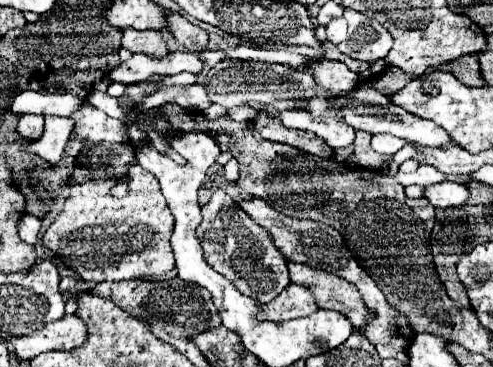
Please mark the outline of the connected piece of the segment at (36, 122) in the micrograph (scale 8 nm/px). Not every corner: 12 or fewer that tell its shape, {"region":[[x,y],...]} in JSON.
{"region":[[25,114],[17,122],[17,134],[37,140],[43,134],[43,116]]}

